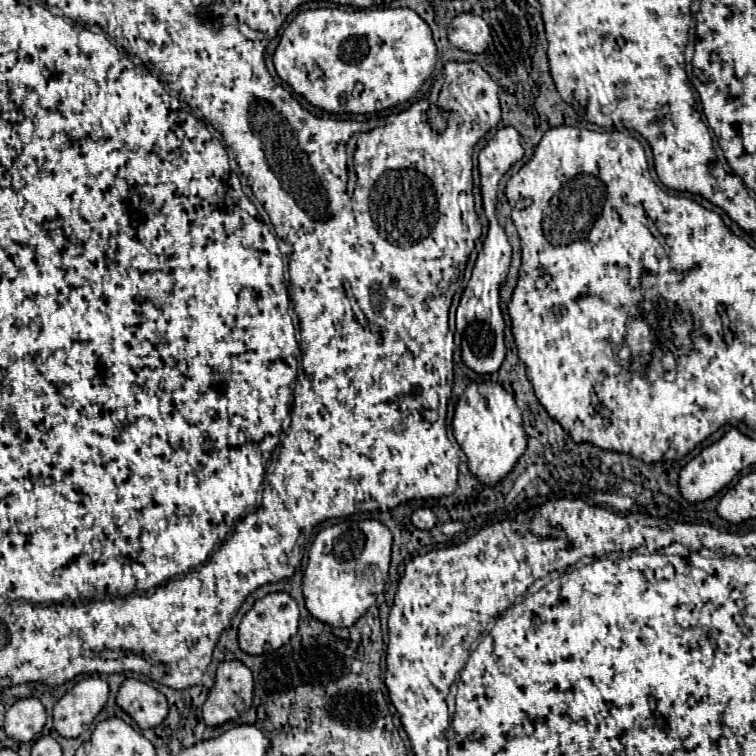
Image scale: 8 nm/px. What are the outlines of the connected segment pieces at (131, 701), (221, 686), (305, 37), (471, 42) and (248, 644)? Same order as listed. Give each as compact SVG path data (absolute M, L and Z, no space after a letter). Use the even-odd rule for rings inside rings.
M126 679L116 695L116 705L126 711L140 729L158 727L168 713L166 697L138 679Z
M224 661L218 667L216 683L204 703L206 727L238 719L250 709L254 695L252 671L242 661Z
M371 7L369 9L308 9L300 11L284 29L274 51L274 67L282 81L286 81L310 105L328 113L368 115L374 111L396 107L416 97L424 81L436 65L436 45L428 23L408 7Z
M460 13L448 25L448 41L462 51L484 53L490 41L490 27L478 15Z
M270 593L258 599L252 609L242 617L238 625L238 643L240 649L248 655L262 655L266 651L276 651L286 645L298 631L298 605L288 593Z

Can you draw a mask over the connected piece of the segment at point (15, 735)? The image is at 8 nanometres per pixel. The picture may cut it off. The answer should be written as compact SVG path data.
M34 697L18 699L8 711L4 719L4 731L10 739L18 743L34 741L46 723L46 711L42 703Z

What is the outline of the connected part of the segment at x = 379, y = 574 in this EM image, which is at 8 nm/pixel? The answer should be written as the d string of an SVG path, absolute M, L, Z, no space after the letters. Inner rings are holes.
M374 519L350 521L350 525L338 523L322 529L310 547L310 559L302 579L308 613L334 627L354 625L374 605L376 595L384 591L391 551L392 533Z

